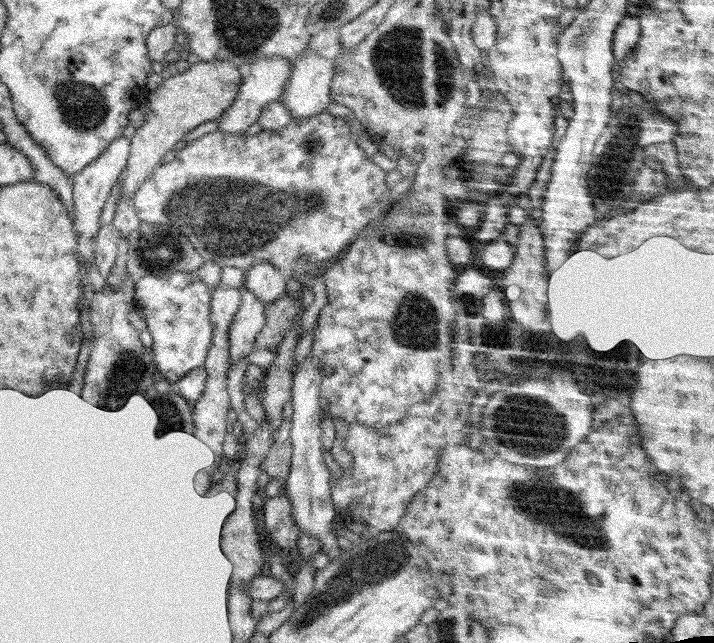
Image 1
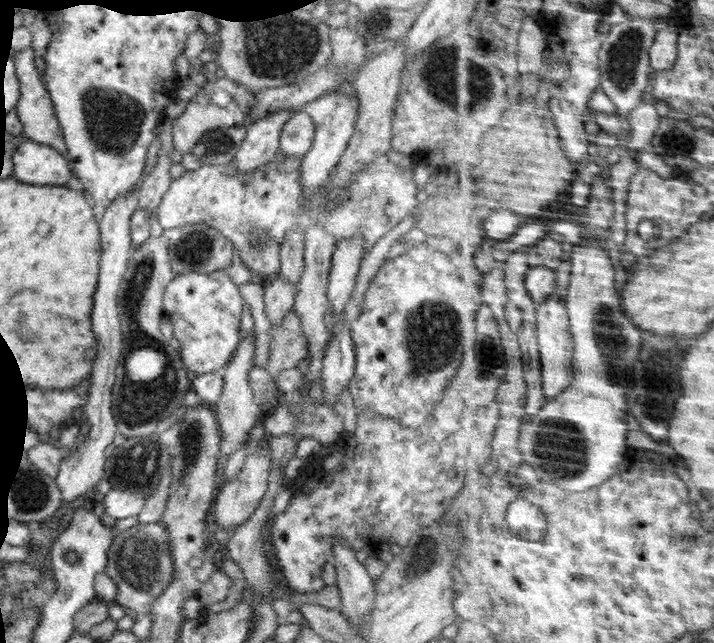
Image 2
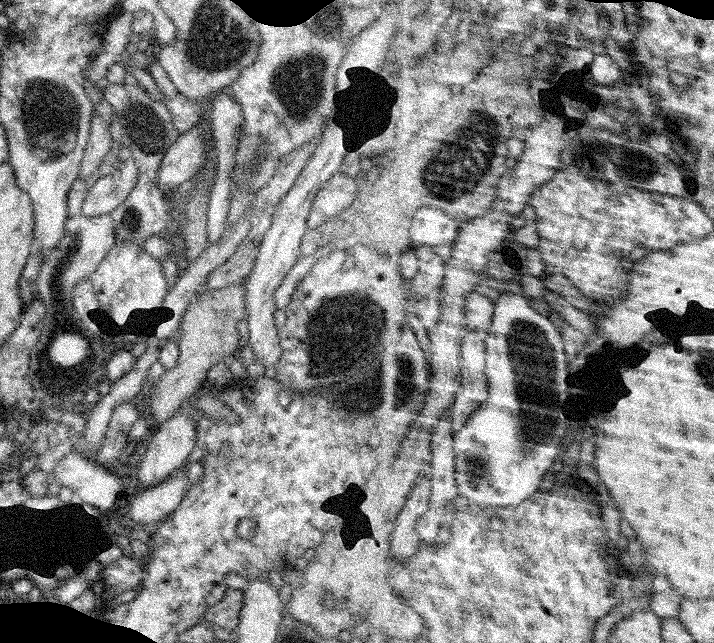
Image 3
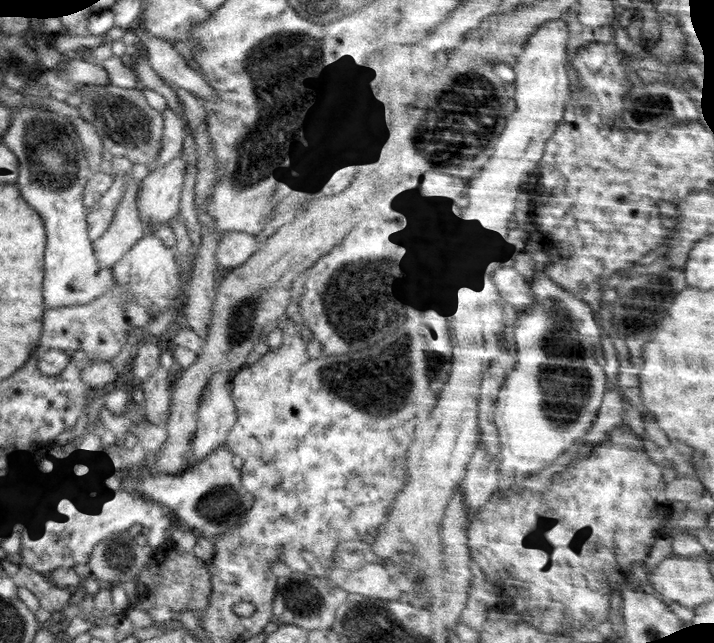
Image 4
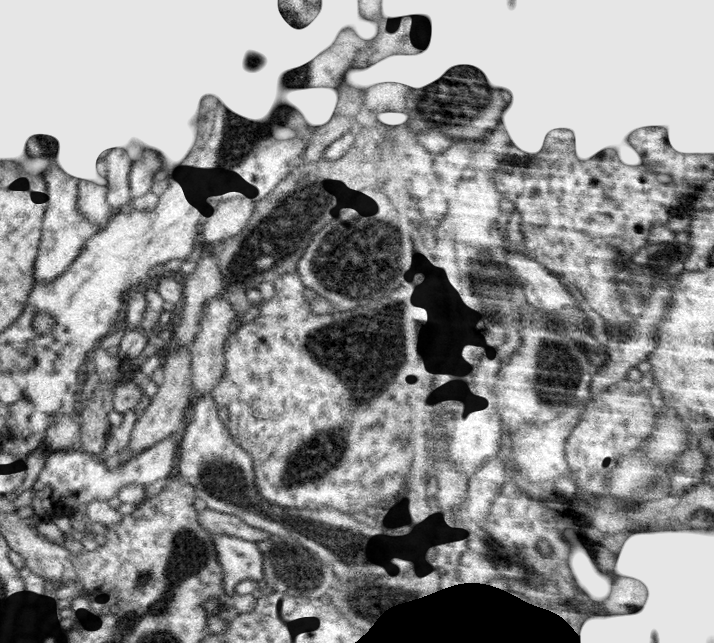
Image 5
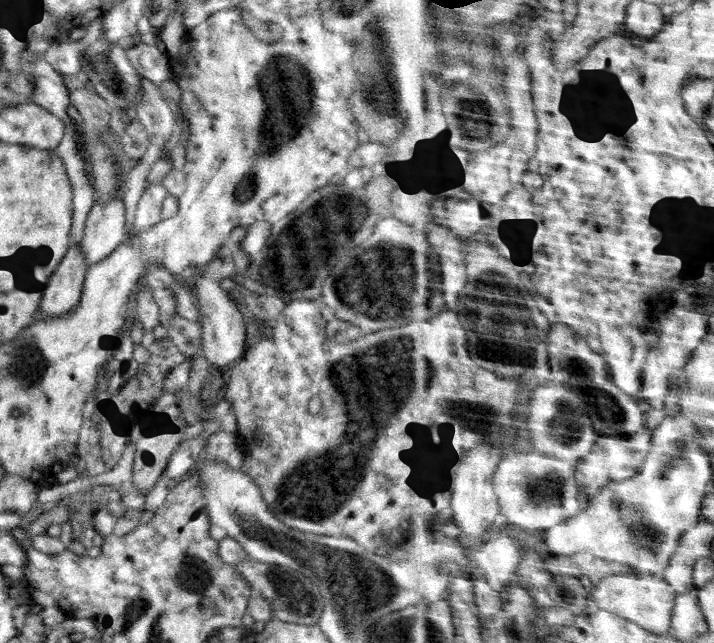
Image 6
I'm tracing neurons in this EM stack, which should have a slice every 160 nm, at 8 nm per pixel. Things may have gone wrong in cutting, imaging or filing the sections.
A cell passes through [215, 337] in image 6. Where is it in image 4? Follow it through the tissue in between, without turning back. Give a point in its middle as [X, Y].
[217, 415]

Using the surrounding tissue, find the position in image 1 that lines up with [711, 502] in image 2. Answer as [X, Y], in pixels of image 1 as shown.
[692, 473]

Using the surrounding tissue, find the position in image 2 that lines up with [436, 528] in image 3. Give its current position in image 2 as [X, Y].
[528, 515]

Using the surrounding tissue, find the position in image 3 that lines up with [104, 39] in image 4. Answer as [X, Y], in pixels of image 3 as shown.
[118, 28]

